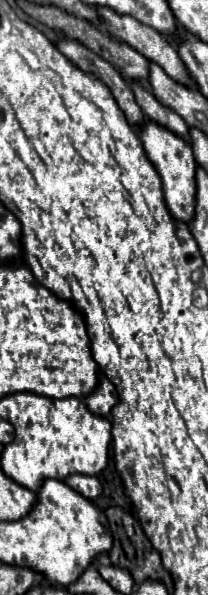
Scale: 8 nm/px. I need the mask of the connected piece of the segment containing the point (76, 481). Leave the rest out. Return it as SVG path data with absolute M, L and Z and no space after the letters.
M72 474L64 480L72 490L80 492L84 498L88 500L94 500L100 492L102 492L102 486L98 482L98 478L94 476L84 476L84 474Z

